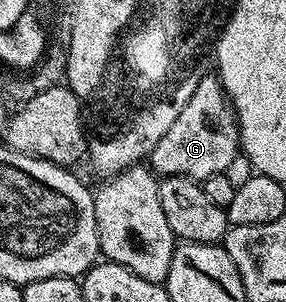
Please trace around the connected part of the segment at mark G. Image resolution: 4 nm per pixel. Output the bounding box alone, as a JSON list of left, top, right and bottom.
[147,73,241,181]

